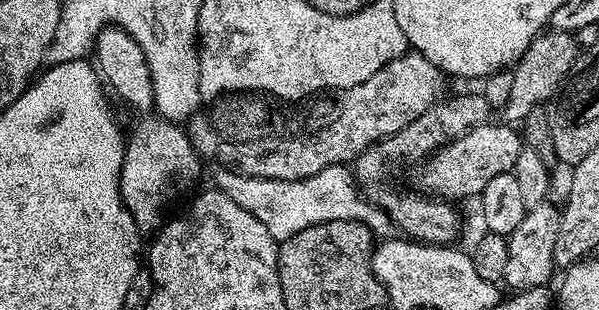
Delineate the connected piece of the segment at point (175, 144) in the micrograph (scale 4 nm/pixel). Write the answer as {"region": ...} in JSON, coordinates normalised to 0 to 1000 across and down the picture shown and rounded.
{"region":[[[184,81],[174,90],[160,119],[157,155],[160,213],[177,258],[180,277],[219,345],[229,358],[250,358],[252,365],[230,384],[219,429],[214,426],[207,471],[204,513],[204,552],[199,568],[199,613],[202,616],[204,648],[210,674],[222,700],[224,716],[237,755],[249,758],[260,748],[272,719],[272,687],[282,635],[295,635],[322,600],[336,558],[339,539],[332,500],[321,474],[314,448],[311,419],[294,394],[285,394],[279,381],[269,377],[257,355],[259,310],[255,306],[254,242],[249,229],[247,197],[242,190],[235,152],[220,126],[215,106],[207,103],[202,87]]]}

